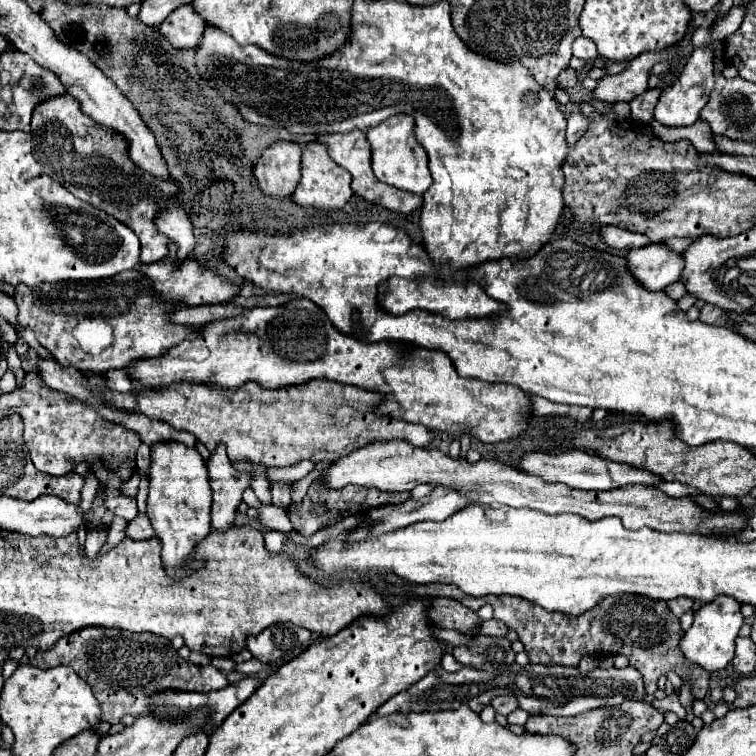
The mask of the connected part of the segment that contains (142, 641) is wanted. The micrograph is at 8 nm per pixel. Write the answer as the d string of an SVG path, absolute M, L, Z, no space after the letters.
M86 627L74 635L62 637L52 649L38 651L32 665L40 669L68 665L72 667L86 683L90 683L94 697L100 703L100 721L110 725L118 723L124 715L140 717L146 713L146 697L154 691L178 689L178 691L212 691L228 685L228 679L222 671L206 667L206 681L198 681L200 669L182 659L168 639L150 635L150 633L130 633L120 629L102 629Z

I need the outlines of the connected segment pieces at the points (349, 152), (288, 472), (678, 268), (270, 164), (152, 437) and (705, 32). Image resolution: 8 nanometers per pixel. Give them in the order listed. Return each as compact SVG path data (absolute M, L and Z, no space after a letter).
M350 131L350 133L334 133L334 135L324 135L320 139L326 147L328 147L328 153L330 157L344 169L348 169L352 173L352 189L356 195L364 197L366 201L370 203L378 203L394 213L412 213L414 209L418 209L422 205L422 199L410 191L400 191L396 187L390 187L382 181L376 179L376 175L372 173L372 167L370 167L370 143L366 139L366 133L364 131Z
M302 461L300 465L296 463L294 467L282 467L282 469L268 469L268 477L270 481L284 481L284 483L294 483L302 477L306 477L312 469L314 469L316 463L310 463L310 461Z
M652 243L650 247L632 249L626 255L626 267L648 291L662 291L680 279L684 259L680 253L666 249L662 243Z
M274 141L262 151L254 175L260 189L272 197L288 197L300 181L302 147L294 141Z
M94 407L94 411L102 415L102 419L110 419L112 423L122 423L122 427L130 427L130 431L138 431L138 435L142 435L142 441L150 443L150 447L164 441L178 441L186 447L196 445L194 435L190 435L188 431L178 431L168 423L142 415L140 411L134 411L130 415L118 415L118 411L110 411L110 407Z
M698 27L696 31L694 31L694 35L692 35L692 45L694 45L694 49L700 49L700 47L704 47L708 41L710 41L710 29L704 29L704 27Z

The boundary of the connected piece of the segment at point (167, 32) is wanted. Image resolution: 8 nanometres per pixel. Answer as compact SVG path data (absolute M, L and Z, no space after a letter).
M182 5L174 15L170 15L162 25L158 25L160 33L180 49L186 47L198 47L202 41L206 23L200 19L200 15L194 11L192 5Z

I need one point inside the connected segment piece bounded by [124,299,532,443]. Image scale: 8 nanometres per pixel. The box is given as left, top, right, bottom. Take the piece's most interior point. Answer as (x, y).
(276, 347)

